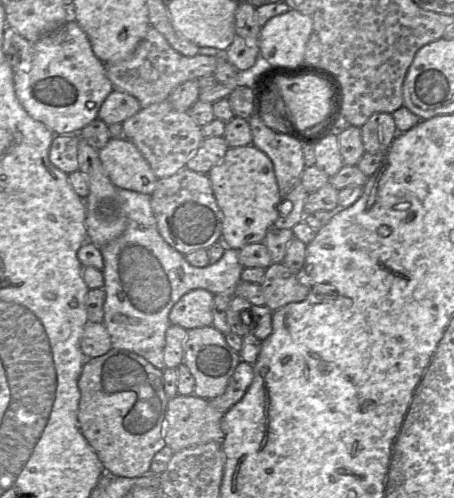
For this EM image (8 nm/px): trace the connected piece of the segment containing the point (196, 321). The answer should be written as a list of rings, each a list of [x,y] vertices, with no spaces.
[[[195,289],[184,296],[173,306],[169,319],[173,325],[186,330],[211,326],[213,324],[214,295],[204,289]]]

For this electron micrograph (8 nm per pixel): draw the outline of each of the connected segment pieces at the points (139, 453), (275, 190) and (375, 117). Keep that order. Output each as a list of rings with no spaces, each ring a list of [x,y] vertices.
[[[112,348],[102,356],[88,358],[85,361],[78,385],[79,427],[97,453],[105,472],[112,477],[129,478],[149,473],[154,455],[166,445],[164,428],[168,397],[164,391],[163,370],[134,352]]]
[[[252,144],[231,147],[221,162],[210,170],[208,177],[221,212],[222,241],[227,248],[241,250],[247,245],[263,242],[279,217],[279,205],[283,200],[271,159]]]
[[[384,112],[371,115],[360,129],[365,152],[375,154],[385,154],[399,133],[392,114]]]

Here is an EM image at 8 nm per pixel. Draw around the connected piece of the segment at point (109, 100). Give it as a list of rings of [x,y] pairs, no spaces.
[[[113,89],[98,110],[98,118],[108,126],[122,123],[141,109],[140,102],[132,95]]]

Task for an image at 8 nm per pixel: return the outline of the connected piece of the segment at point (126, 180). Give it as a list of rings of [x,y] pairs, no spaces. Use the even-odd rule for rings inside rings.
[[[125,137],[110,138],[98,155],[106,175],[118,188],[152,195],[158,178],[138,148]]]

